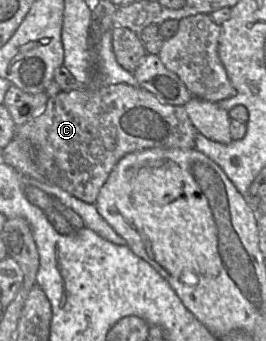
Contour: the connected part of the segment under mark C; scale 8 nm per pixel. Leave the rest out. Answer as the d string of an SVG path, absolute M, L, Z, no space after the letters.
M116 83L101 87L77 85L49 97L44 111L16 129L16 136L29 141L35 162L49 183L53 183L76 198L94 204L101 187L117 162L125 155L149 148L195 148L198 131L183 106L159 101L142 87Z

